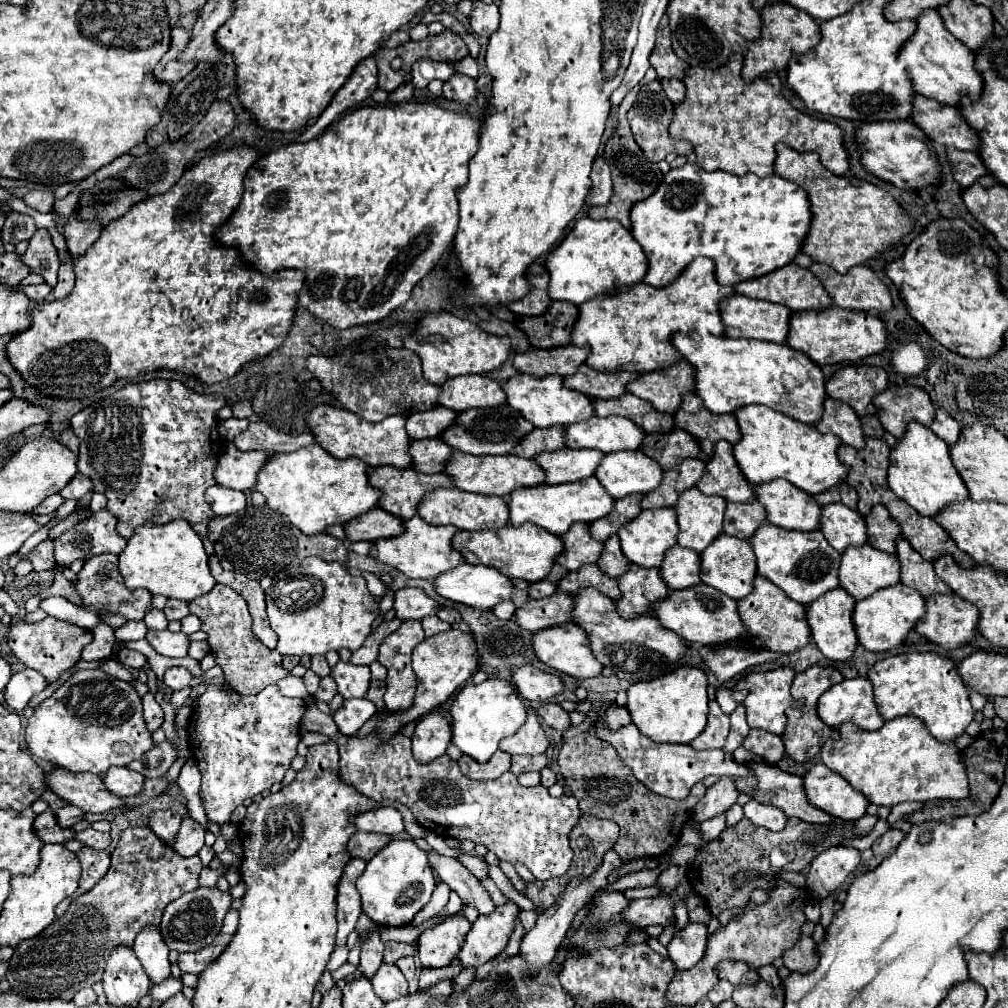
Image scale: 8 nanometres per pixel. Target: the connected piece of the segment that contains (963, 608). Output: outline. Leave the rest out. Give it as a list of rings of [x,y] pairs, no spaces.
[[[935,593],[929,599],[925,599],[925,615],[915,623],[915,631],[945,649],[955,649],[961,645],[969,645],[975,639],[977,621],[979,609],[973,603],[961,599],[955,593]]]

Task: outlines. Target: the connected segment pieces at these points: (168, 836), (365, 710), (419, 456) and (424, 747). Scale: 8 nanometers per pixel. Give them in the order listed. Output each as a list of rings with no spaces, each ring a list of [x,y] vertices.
[[[161,809],[147,817],[147,827],[159,839],[163,839],[167,845],[171,845],[177,837],[177,829],[181,827],[181,821],[183,821],[181,813],[173,813],[171,809]]]
[[[345,699],[343,705],[333,713],[337,729],[343,735],[355,735],[373,715],[377,707],[369,699]]]
[[[419,439],[411,441],[409,455],[413,459],[413,469],[421,473],[439,473],[443,471],[443,465],[451,457],[451,447],[443,445],[443,441],[437,439]]]
[[[431,711],[419,719],[413,733],[413,757],[421,763],[441,757],[451,743],[451,725],[439,711]]]

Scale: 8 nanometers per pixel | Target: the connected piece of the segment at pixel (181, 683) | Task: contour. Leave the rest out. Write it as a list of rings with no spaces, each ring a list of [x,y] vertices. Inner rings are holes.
[[[169,667],[167,671],[165,671],[165,679],[163,679],[163,683],[167,685],[167,687],[171,687],[173,691],[177,691],[177,689],[185,689],[185,687],[189,687],[191,685],[191,673],[187,671],[187,669],[183,669],[183,667]]]

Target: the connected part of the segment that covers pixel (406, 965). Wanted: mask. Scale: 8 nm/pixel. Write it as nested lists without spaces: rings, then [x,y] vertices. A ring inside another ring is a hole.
[[[403,957],[403,959],[399,959],[395,965],[401,969],[401,973],[403,973],[409,981],[415,977],[415,959],[413,959],[413,957]]]

